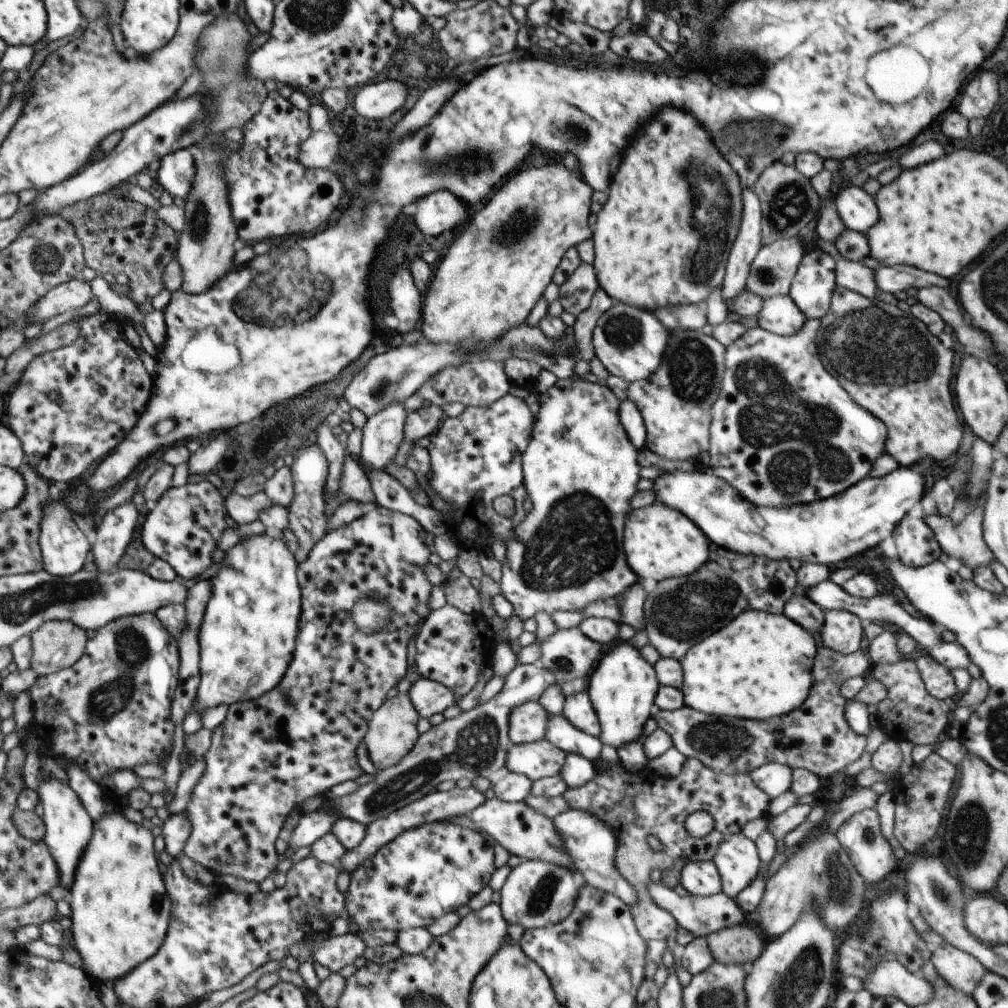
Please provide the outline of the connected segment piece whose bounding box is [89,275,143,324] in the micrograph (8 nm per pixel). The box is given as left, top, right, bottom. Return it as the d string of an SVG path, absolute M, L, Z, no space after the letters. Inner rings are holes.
M97 275L96 278L89 281L89 284L97 308L104 312L129 316L138 324L142 324L143 314L140 312L138 304L127 296L114 292L108 282L102 278L102 275Z

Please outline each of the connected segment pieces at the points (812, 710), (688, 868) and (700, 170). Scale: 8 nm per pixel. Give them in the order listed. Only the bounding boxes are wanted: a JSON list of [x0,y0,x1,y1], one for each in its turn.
[[654,647,872,778],[680,861,721,897],[592,106,742,311]]

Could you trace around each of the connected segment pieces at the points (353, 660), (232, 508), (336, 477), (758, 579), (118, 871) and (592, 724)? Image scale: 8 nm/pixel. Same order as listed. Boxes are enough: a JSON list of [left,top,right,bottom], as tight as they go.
[[184,505,432,883],[226,491,274,525],[315,423,346,500],[644,541,797,660],[69,810,172,983],[563,691,601,738]]

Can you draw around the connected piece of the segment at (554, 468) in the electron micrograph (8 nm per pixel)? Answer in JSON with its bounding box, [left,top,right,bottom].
[500,377,641,622]

